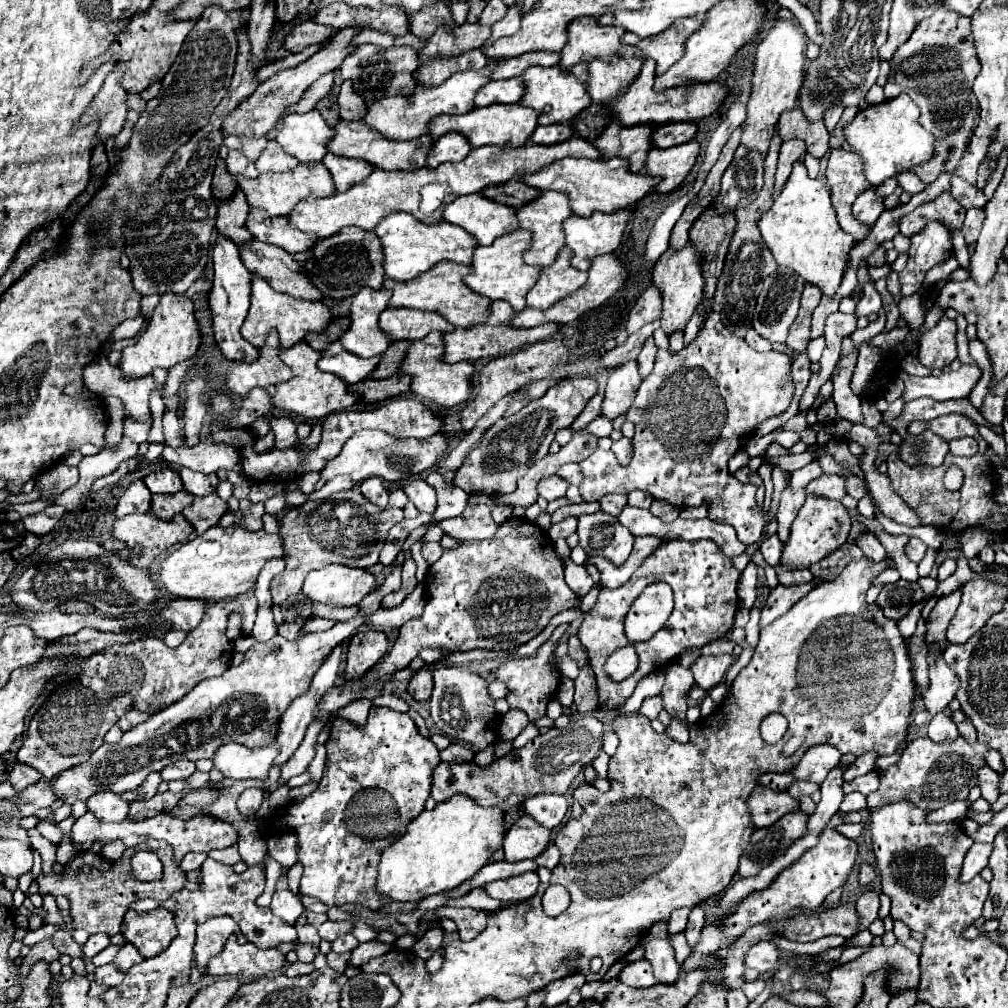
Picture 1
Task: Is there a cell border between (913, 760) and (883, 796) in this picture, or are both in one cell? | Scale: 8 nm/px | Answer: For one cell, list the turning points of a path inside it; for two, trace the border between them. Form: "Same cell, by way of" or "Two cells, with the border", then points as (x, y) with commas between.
Same cell, by way of (910, 781), (889, 794)

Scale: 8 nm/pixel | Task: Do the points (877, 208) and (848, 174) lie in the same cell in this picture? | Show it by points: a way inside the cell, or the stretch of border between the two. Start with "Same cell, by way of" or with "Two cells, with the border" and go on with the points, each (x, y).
Two cells, with the border (870, 228), (855, 219), (855, 216), (852, 214), (852, 206), (856, 198), (861, 193), (868, 191), (872, 186)

